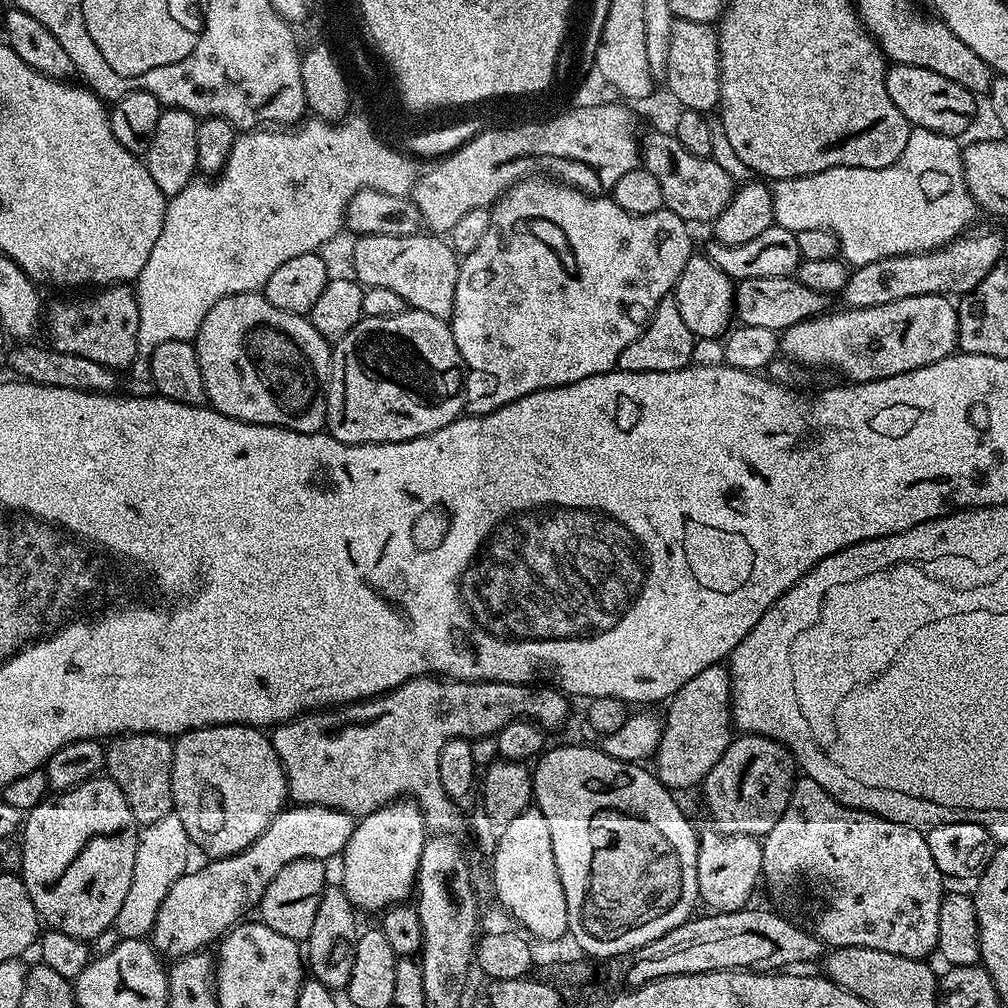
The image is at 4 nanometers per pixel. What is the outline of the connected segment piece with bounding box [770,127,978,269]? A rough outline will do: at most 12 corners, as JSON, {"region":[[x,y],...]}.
{"region":[[957,137],[890,166],[771,181],[775,227],[853,269],[942,248],[978,215]]}

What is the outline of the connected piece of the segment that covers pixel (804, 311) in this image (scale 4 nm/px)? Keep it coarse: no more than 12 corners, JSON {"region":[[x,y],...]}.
{"region":[[795,275],[735,285],[740,324],[782,334],[825,313],[829,293]]}

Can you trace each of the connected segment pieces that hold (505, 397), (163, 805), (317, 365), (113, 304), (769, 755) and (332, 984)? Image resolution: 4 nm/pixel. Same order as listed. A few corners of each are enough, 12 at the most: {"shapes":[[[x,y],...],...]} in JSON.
{"shapes":[[[521,179],[460,260],[471,415],[616,368],[694,254]],[[156,732],[107,741],[106,775],[137,825],[172,807],[172,745]],[[260,292],[222,298],[194,343],[207,403],[318,432],[329,341]],[[104,286],[47,309],[47,343],[131,369],[138,302]],[[740,734],[706,774],[715,831],[763,838],[798,779],[793,751]],[[325,887],[306,941],[311,979],[344,990],[354,974],[358,910]]]}

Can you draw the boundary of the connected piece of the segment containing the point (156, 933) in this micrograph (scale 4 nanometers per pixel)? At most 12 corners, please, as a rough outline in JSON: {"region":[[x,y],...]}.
{"region":[[285,807],[246,850],[185,872],[158,908],[164,958],[215,945],[282,866],[339,857],[357,821]]}

